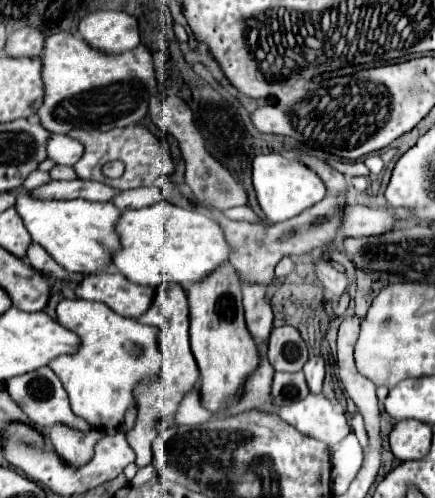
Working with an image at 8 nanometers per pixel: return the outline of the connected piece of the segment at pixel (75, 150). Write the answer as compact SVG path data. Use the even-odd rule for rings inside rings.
M50 134L48 138L48 158L52 158L56 164L74 166L82 158L84 146L64 134Z

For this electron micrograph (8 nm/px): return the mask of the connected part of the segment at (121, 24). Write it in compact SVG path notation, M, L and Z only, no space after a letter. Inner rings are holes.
M106 8L84 16L80 20L78 32L90 46L110 54L132 50L140 44L136 18L132 18L126 12L116 12Z

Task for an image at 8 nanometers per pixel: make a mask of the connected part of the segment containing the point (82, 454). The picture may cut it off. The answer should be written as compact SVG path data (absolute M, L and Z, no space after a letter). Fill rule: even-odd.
M50 426L48 436L68 464L80 466L92 458L94 444L102 438L102 432L90 430L88 434L80 434L80 430L72 430L70 426Z

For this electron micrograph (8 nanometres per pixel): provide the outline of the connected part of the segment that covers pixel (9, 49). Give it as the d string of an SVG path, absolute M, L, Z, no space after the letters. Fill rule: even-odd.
M24 26L8 36L4 52L8 56L40 56L44 50L44 34L36 26Z

